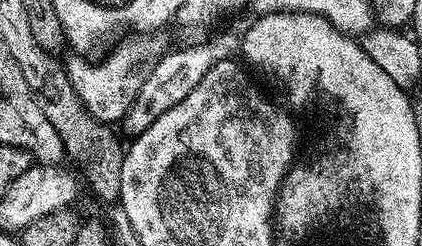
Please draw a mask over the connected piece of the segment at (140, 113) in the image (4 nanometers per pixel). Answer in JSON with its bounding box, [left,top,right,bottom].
[123,31,238,137]

